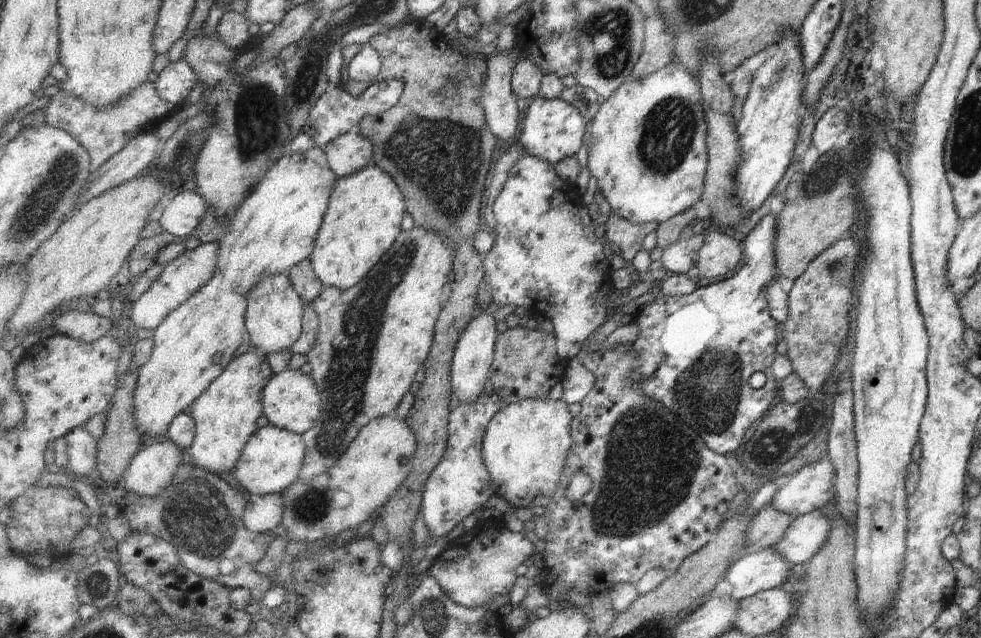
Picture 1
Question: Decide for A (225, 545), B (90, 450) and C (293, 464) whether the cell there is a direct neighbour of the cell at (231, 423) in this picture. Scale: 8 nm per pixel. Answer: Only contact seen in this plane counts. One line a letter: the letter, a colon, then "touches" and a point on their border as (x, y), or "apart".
A: touches (202, 468)
B: apart
C: touches (243, 450)

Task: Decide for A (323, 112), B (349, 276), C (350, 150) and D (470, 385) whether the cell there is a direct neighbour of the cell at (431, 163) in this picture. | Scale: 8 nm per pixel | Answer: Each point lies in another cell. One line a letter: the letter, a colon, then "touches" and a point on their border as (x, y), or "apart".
A: touches (367, 89)
B: touches (395, 183)
C: touches (368, 140)
D: touches (453, 356)

